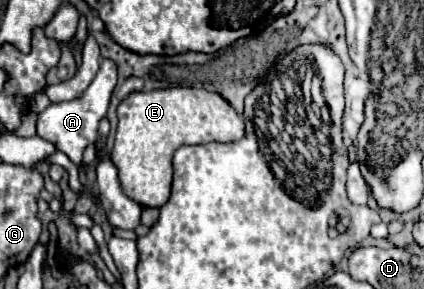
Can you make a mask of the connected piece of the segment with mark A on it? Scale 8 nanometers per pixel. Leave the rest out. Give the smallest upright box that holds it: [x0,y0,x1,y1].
[36,58,116,166]

